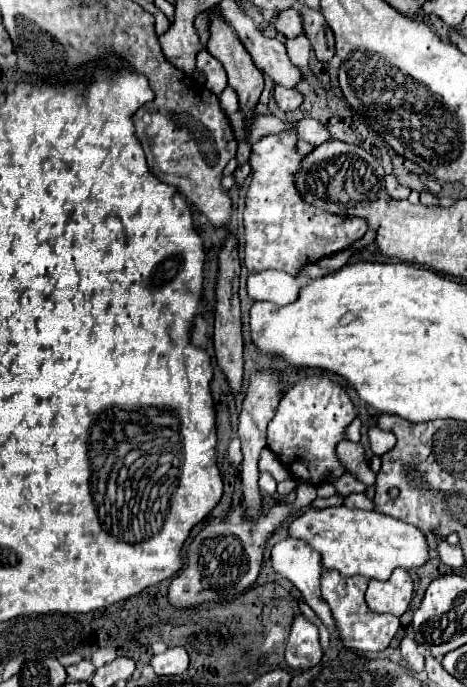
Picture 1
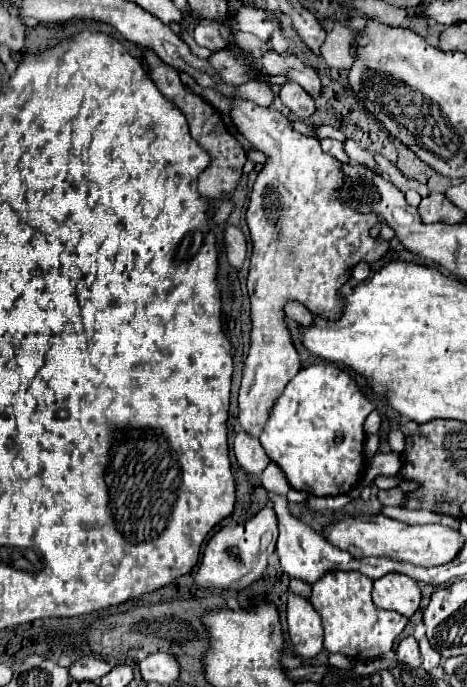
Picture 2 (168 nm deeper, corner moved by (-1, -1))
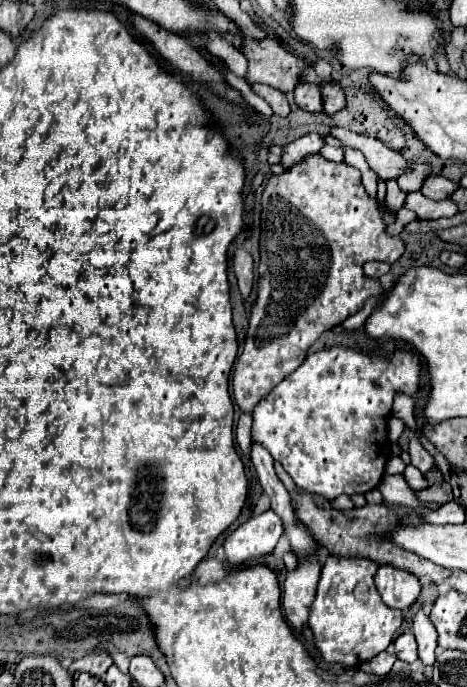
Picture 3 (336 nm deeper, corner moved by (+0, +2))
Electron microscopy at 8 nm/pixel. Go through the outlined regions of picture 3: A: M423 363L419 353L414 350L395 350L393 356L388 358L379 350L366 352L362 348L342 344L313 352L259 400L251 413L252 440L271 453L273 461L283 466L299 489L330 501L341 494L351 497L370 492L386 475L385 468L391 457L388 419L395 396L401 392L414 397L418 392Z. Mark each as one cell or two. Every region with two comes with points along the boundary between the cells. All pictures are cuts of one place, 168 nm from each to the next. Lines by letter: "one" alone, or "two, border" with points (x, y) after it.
A: one

